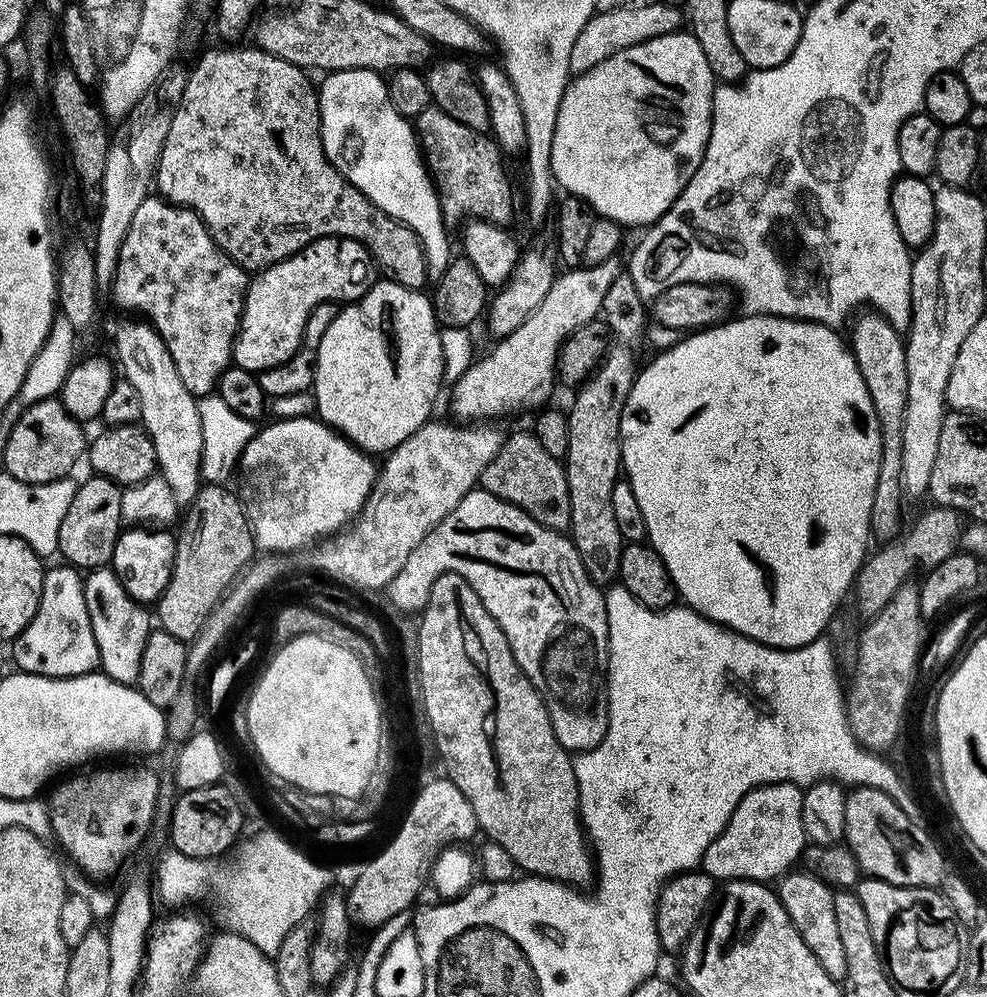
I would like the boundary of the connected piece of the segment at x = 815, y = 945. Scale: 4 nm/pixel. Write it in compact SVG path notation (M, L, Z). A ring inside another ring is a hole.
M807 870L796 871L789 871L779 877L778 895L782 906L786 914L790 914L790 922L794 922L802 942L810 946L810 954L818 958L822 970L826 970L826 974L830 974L832 980L843 981L846 974L846 950L842 946L838 935L838 925L834 918L833 889Z

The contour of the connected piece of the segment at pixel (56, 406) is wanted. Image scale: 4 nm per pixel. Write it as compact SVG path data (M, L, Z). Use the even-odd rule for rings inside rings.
M59 398L39 400L27 405L24 412L12 424L8 441L4 444L4 468L7 475L31 484L45 484L63 480L76 464L76 459L86 452L86 436L81 421L76 420L66 410Z

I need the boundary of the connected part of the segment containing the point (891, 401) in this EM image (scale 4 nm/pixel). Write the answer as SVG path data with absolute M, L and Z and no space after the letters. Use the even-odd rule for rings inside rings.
M864 310L852 324L850 347L852 357L866 382L866 394L874 402L874 414L878 414L878 426L882 434L882 458L878 466L878 482L872 503L871 535L888 542L902 532L900 503L906 500L902 478L902 422L906 418L906 389L910 377L906 374L906 343L901 329L895 328L881 312Z

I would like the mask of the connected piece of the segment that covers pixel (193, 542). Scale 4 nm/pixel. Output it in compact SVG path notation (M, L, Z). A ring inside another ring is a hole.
M205 483L187 505L182 516L184 525L176 536L172 577L154 608L159 627L185 642L196 639L207 616L253 563L258 552L241 497L233 489L232 493L224 487L228 486Z

